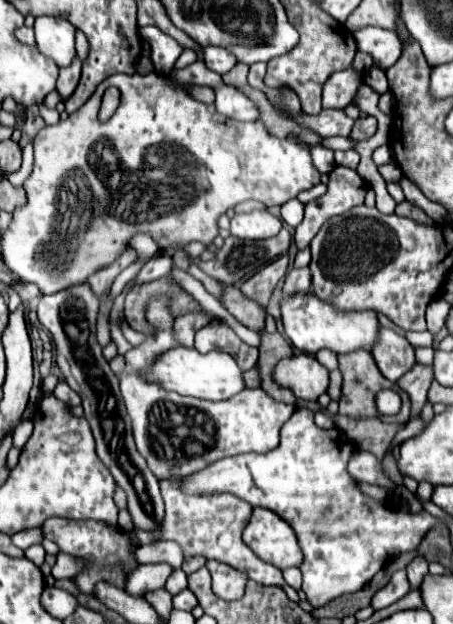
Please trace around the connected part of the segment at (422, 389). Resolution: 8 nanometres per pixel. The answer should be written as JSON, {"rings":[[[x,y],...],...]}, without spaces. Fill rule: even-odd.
{"rings":[[[419,363],[397,381],[399,389],[403,389],[411,399],[411,415],[419,415],[423,411],[431,381],[433,381],[433,367],[423,367]]]}

